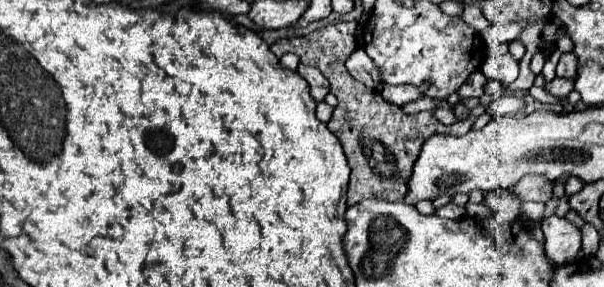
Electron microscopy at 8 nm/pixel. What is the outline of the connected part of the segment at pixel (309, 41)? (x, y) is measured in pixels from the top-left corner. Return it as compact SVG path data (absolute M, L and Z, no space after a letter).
M358 21L327 25L323 29L307 33L307 35L293 35L289 39L279 39L271 45L271 51L277 53L277 57L281 57L285 53L295 53L303 65L319 69L327 77L327 81L331 85L331 93L339 101L327 127L333 131L333 135L343 145L345 157L347 157L349 167L351 167L347 205L355 205L361 199L403 201L403 197L407 193L407 181L411 177L413 163L415 163L425 139L435 135L435 133L465 135L473 127L475 119L481 113L485 113L485 107L477 105L475 109L469 111L467 119L463 119L455 125L439 123L435 119L433 111L405 115L401 111L401 107L383 101L383 97L377 91L365 87L363 83L355 81L347 73L343 63L357 47L355 39L353 39L353 33L357 27Z

